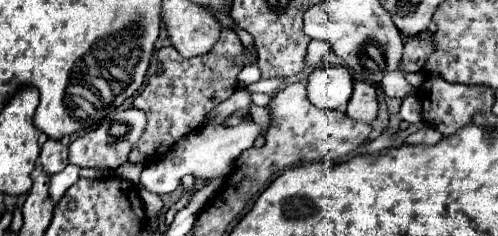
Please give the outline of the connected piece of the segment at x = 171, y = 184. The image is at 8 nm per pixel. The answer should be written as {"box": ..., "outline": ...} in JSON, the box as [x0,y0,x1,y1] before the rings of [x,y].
{"box":[140,122,264,194],"outline":[[[242,122],[234,128],[228,128],[228,126],[222,126],[222,124],[202,124],[200,130],[196,130],[194,134],[190,132],[188,136],[184,136],[182,142],[178,142],[178,146],[174,146],[166,156],[164,160],[158,160],[158,162],[152,162],[152,164],[146,164],[144,170],[142,170],[142,176],[140,176],[140,184],[154,192],[154,194],[170,194],[174,192],[178,186],[180,186],[180,180],[190,174],[194,178],[200,178],[204,182],[210,182],[210,180],[216,180],[220,176],[226,176],[230,174],[230,170],[234,168],[234,162],[238,160],[238,156],[252,148],[254,140],[258,134],[262,134],[264,130],[254,124],[254,122]]]}

